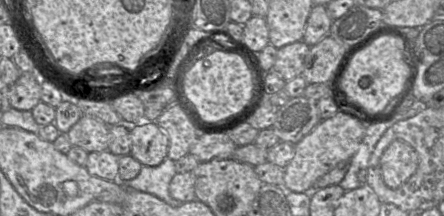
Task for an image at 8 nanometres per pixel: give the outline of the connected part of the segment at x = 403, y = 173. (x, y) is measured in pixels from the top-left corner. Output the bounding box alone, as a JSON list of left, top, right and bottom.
[380,140,418,189]

